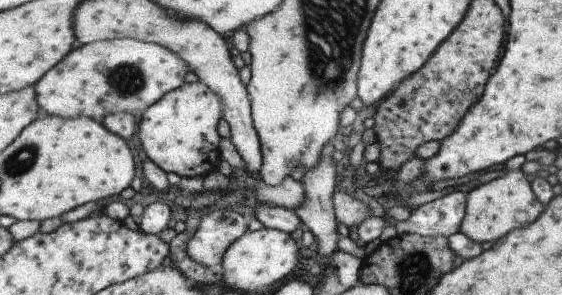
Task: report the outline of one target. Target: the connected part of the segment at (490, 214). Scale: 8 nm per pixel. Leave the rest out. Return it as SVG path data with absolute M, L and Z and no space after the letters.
M516 160L511 161L507 165L508 174L471 186L471 191L468 192L467 215L461 228L462 233L476 242L498 240L498 238L506 236L512 228L528 226L538 218L538 214L544 210L544 206L532 194L528 180L524 180L524 176L516 172L520 163L516 164Z

